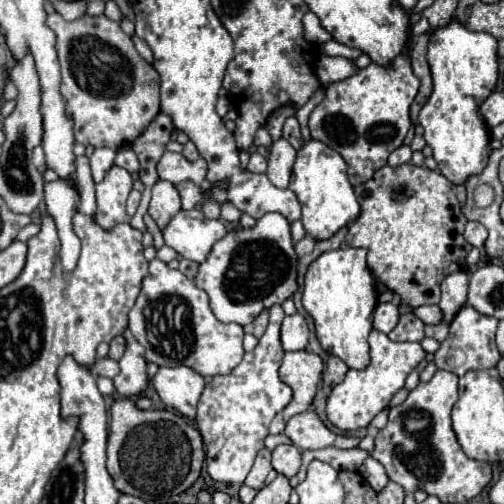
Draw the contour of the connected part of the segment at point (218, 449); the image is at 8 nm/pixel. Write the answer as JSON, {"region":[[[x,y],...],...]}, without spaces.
{"region":[[[275,304],[269,316],[269,326],[259,338],[253,352],[247,352],[231,374],[215,376],[203,390],[197,404],[197,428],[207,446],[207,474],[215,482],[243,484],[257,452],[263,448],[269,424],[277,412],[291,402],[291,388],[281,382],[279,366],[283,360],[283,348],[279,340],[279,328],[283,320],[283,308]]]}

